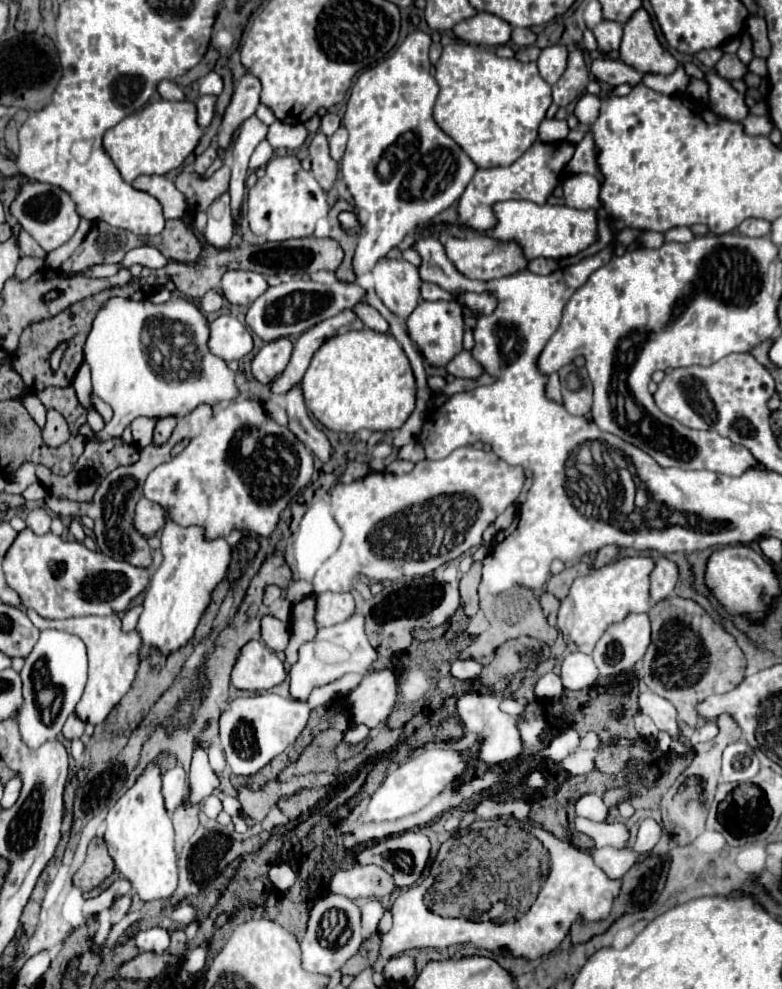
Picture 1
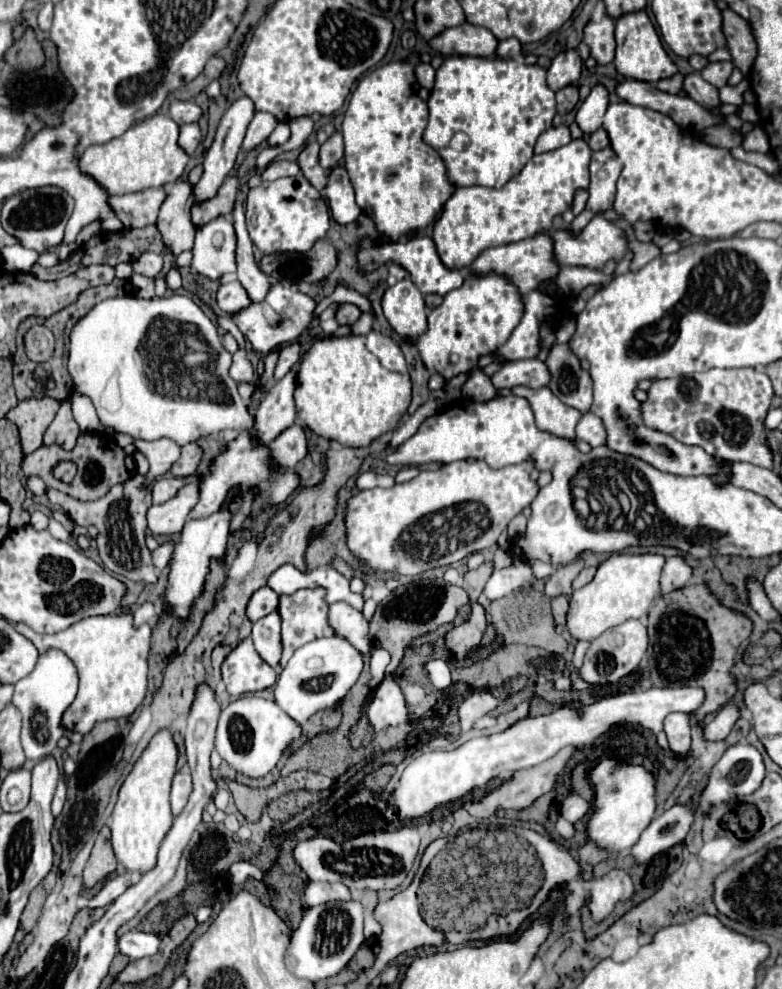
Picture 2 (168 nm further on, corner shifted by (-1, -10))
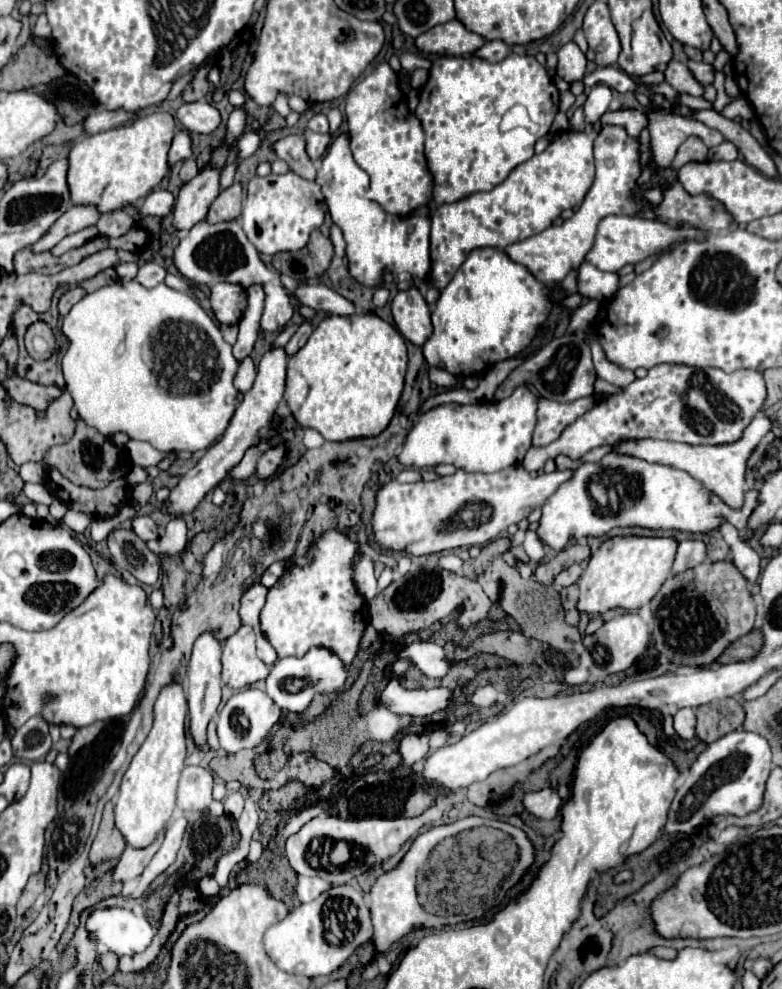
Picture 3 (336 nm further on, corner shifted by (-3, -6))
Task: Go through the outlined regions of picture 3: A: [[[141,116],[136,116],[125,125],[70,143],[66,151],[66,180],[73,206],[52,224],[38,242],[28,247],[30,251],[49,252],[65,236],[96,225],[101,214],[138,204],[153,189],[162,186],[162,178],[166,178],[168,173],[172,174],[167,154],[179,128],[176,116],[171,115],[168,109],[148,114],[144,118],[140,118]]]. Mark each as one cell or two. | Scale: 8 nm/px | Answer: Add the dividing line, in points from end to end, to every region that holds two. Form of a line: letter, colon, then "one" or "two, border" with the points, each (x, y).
A: two, border (73, 205), (91, 205), (100, 214)

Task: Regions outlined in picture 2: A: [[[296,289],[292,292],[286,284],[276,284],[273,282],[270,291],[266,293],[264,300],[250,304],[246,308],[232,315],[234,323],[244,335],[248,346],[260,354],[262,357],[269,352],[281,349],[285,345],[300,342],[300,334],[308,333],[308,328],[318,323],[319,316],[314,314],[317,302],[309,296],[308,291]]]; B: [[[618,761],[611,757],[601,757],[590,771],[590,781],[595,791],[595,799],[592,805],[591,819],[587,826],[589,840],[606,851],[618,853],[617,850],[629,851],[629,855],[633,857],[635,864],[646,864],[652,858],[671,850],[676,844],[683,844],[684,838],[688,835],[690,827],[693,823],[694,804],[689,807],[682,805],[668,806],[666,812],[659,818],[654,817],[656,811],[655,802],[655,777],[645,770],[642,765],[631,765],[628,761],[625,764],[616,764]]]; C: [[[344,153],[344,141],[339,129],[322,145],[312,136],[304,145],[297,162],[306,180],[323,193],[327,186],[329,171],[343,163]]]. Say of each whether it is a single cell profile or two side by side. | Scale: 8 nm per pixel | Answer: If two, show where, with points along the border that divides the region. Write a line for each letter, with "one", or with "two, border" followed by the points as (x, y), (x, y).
A: one
B: two, border (653, 816), (641, 833), (629, 850)
C: two, border (321, 145), (318, 148), (318, 162), (328, 171)

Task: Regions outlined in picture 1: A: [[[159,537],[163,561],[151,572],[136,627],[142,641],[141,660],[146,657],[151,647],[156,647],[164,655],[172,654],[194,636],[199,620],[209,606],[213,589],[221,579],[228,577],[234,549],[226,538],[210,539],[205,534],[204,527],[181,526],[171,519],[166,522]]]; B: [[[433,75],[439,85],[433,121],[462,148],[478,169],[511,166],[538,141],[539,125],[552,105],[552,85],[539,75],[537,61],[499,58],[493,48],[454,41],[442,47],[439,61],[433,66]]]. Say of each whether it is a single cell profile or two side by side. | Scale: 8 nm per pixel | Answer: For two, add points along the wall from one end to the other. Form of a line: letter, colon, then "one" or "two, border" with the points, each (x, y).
A: one
B: one

